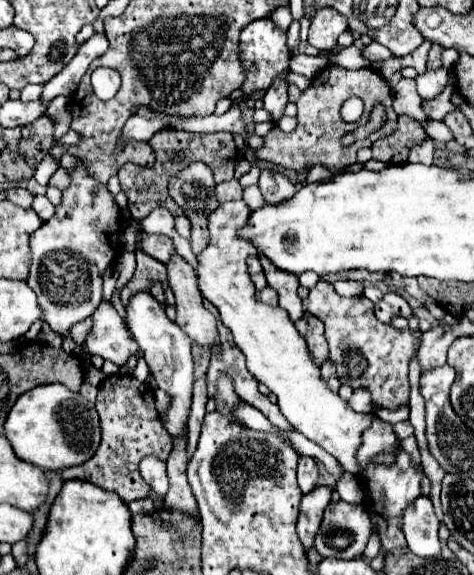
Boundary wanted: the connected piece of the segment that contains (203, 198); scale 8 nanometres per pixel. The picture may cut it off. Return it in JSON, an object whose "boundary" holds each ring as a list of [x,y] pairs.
{"boundary":[[[191,163],[169,179],[171,199],[185,211],[191,221],[191,247],[199,255],[209,243],[207,219],[219,207],[215,197],[213,171],[205,163]]]}

